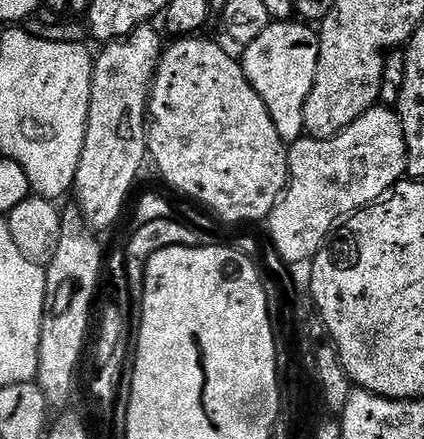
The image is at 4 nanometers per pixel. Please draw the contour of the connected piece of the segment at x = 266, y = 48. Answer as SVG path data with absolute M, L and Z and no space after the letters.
M308 22L295 23L269 23L268 28L258 34L258 38L247 41L245 48L248 49L242 55L246 78L254 86L258 98L262 98L274 122L274 130L278 130L281 140L285 142L299 140L305 135L304 107L314 86L314 74L320 53L317 29Z

